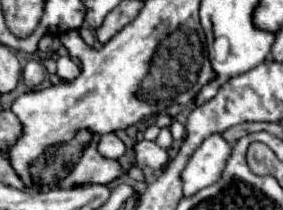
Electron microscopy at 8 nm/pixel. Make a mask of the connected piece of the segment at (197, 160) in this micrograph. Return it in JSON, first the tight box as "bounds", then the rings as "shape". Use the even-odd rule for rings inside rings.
{"bounds":[181,134,233,194],"shape":[[[213,134],[209,136],[191,156],[191,160],[187,162],[181,178],[183,178],[183,194],[195,194],[197,190],[215,184],[225,166],[227,160],[231,156],[233,146],[221,136],[221,134]]]}

